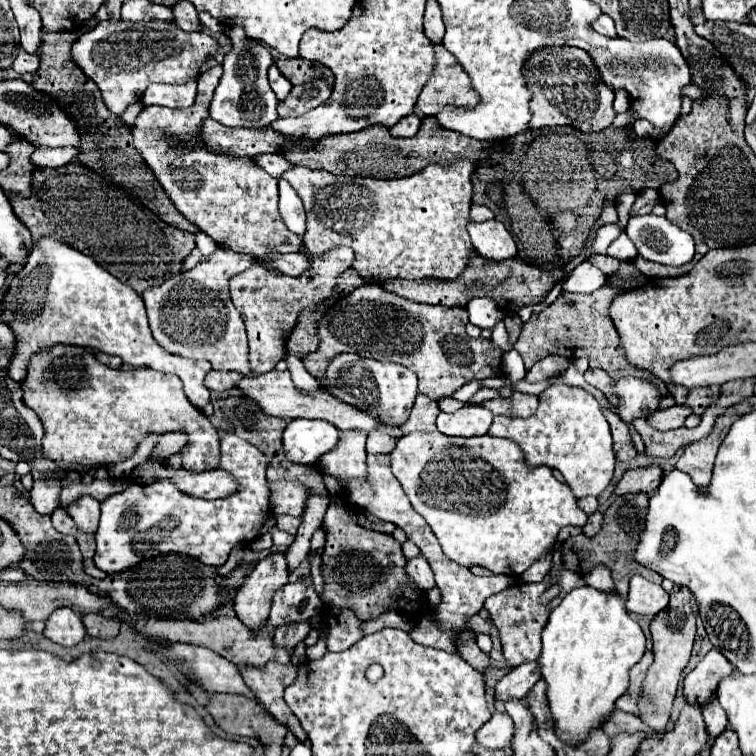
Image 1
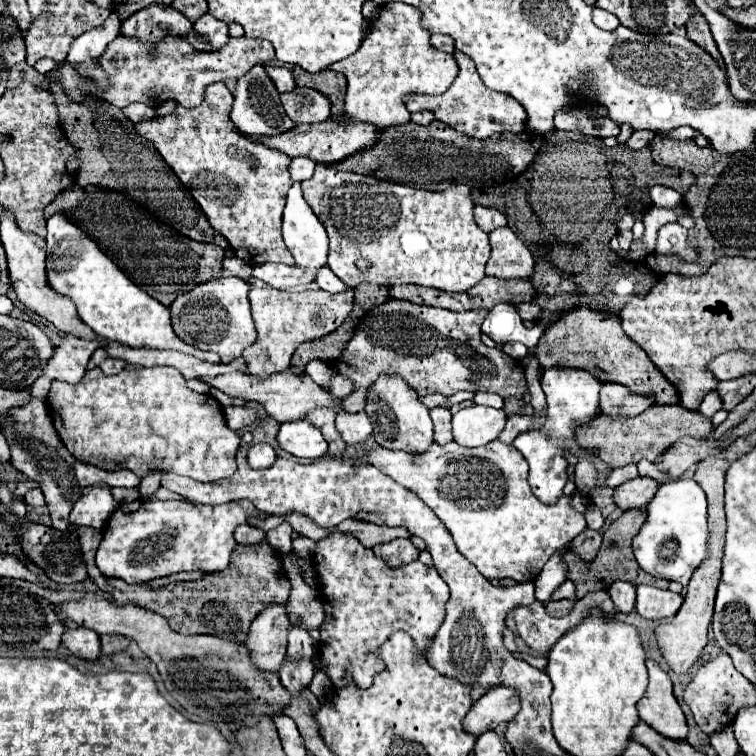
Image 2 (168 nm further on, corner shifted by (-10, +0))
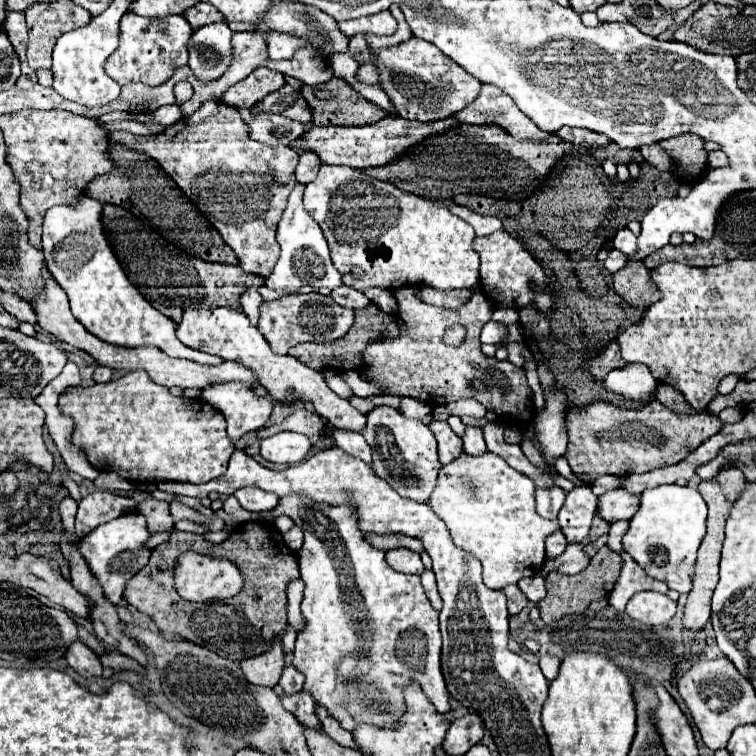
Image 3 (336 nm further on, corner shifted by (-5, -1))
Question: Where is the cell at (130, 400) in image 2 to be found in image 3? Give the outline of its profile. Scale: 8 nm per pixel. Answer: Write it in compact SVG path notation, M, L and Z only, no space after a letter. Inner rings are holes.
M135 370L119 380L107 384L93 384L87 388L67 388L59 398L59 408L65 416L73 418L73 446L81 448L99 472L115 472L135 484L145 482L191 482L203 484L227 470L227 462L235 446L225 432L225 418L219 410L201 398L173 396L167 386L149 380L147 372Z

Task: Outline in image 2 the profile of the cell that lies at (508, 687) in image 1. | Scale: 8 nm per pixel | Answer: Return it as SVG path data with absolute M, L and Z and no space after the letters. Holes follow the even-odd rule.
M496 687L486 691L468 711L462 721L462 727L472 737L480 737L482 733L496 729L498 723L510 721L520 709L520 697L516 691L508 687Z

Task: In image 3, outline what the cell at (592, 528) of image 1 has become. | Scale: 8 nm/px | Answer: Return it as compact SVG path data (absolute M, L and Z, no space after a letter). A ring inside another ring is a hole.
M573 542L573 544L567 544L567 550L555 558L555 560L547 560L543 564L543 574L551 572L551 570L559 570L563 574L579 574L581 570L587 568L589 564L589 554L585 552L585 546L579 544L579 542Z

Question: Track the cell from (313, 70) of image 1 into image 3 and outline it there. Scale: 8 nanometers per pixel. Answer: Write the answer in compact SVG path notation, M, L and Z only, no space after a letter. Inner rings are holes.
M331 78L329 82L323 82L319 86L301 86L301 94L307 100L307 104L313 110L313 124L315 126L361 126L361 124L371 124L387 116L385 110L377 108L373 102L367 102L359 92L355 92L345 80L341 78Z

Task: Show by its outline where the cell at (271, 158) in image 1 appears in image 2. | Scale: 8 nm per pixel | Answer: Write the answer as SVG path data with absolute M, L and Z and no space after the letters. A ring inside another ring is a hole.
M294 157L290 175L294 181L306 181L314 175L314 167L316 167L316 163L310 157Z

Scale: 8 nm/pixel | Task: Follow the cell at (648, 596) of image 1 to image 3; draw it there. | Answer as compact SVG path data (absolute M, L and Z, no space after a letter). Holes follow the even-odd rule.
M637 592L627 604L627 614L649 626L669 622L675 616L675 610L677 604L667 594L659 592Z

